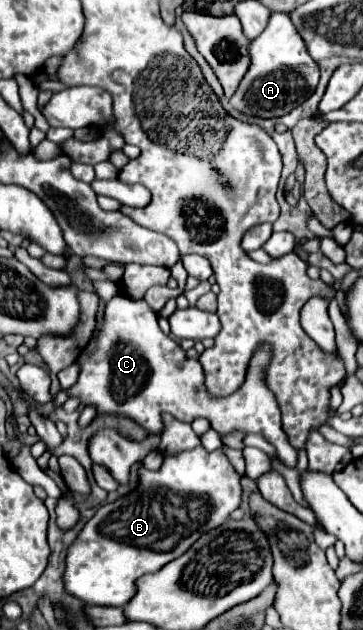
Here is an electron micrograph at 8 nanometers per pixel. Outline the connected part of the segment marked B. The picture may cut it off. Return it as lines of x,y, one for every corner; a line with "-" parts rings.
195,447
195,449
183,451
183,453
175,455
175,457
167,457
167,459
163,461
163,467
161,467
159,471
141,469
141,483
139,483
139,487
137,487
133,493
129,493
127,497
121,497
121,499
115,501
115,503
103,505
103,507
83,525
83,529
81,529
79,535
77,535
77,539
75,539
73,545
69,547
67,559
65,559
65,573
63,573
63,587
65,587
65,591
67,591
69,595
85,601
87,605
123,607
123,605
133,597
133,593
135,593
135,579
139,579
139,577
145,575
145,573
155,573
155,571
159,571
165,563
169,563
169,561
173,561
175,557
183,555
183,553
191,547
193,541
197,541
205,531
209,531
209,529
213,529
213,527
219,527
219,525
229,517
229,513
239,507
239,503
241,503
241,483
239,483
239,479
241,479
241,477
237,475
237,471
233,471
231,463
225,459
225,455
223,455
221,449
215,449
215,451
207,453
203,447

